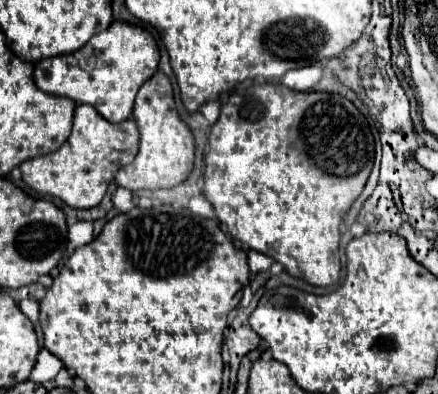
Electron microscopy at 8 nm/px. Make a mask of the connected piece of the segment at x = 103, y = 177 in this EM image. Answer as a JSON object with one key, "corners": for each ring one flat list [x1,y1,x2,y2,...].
{"corners":[[78,104,74,110,74,126,68,140,50,154,26,160,20,166,22,180,42,196,54,196,72,208,84,210,96,206,108,190,108,182,120,170,134,160,138,152,138,128,132,120,120,124,106,122,94,108]]}

